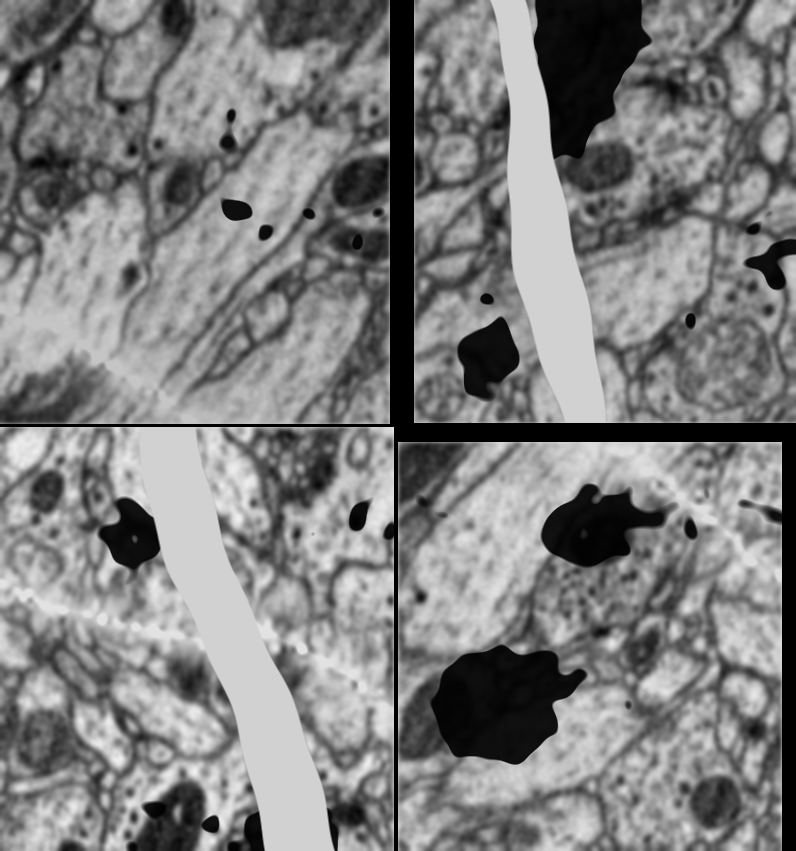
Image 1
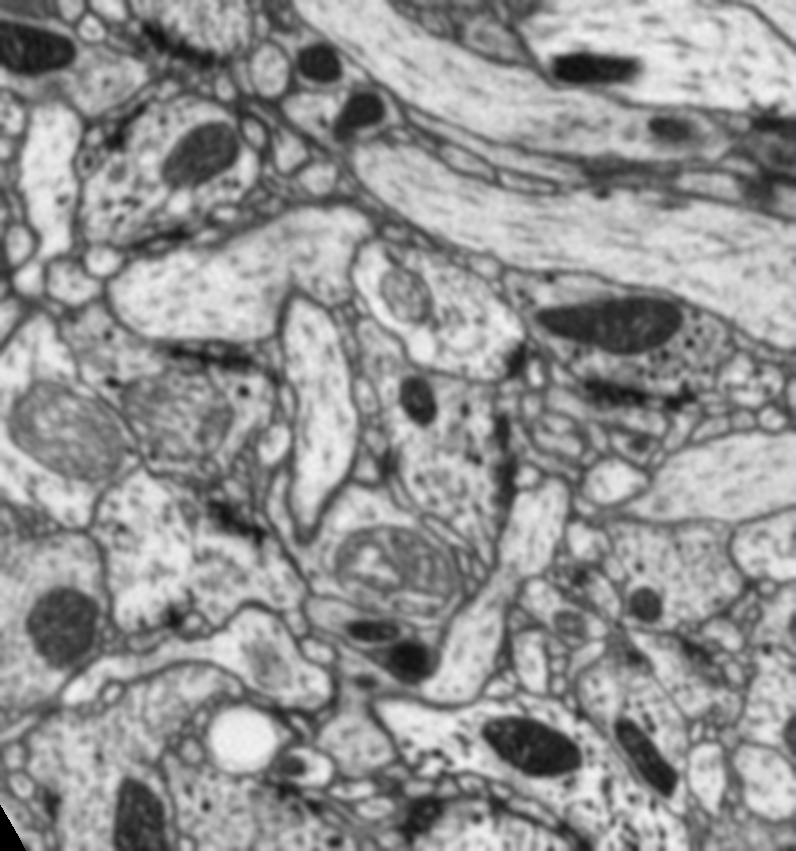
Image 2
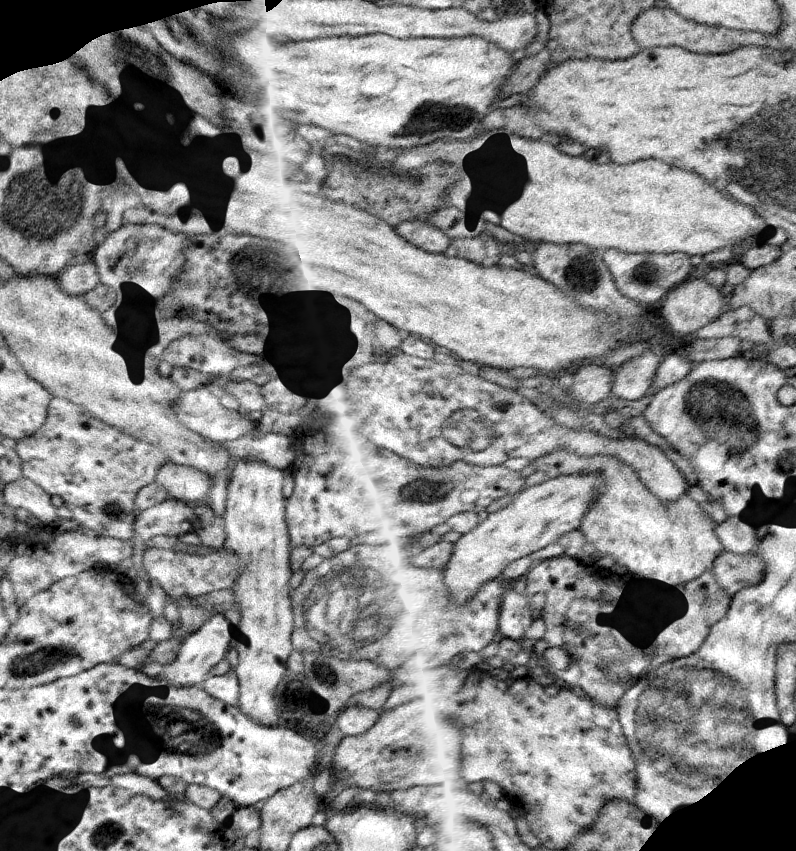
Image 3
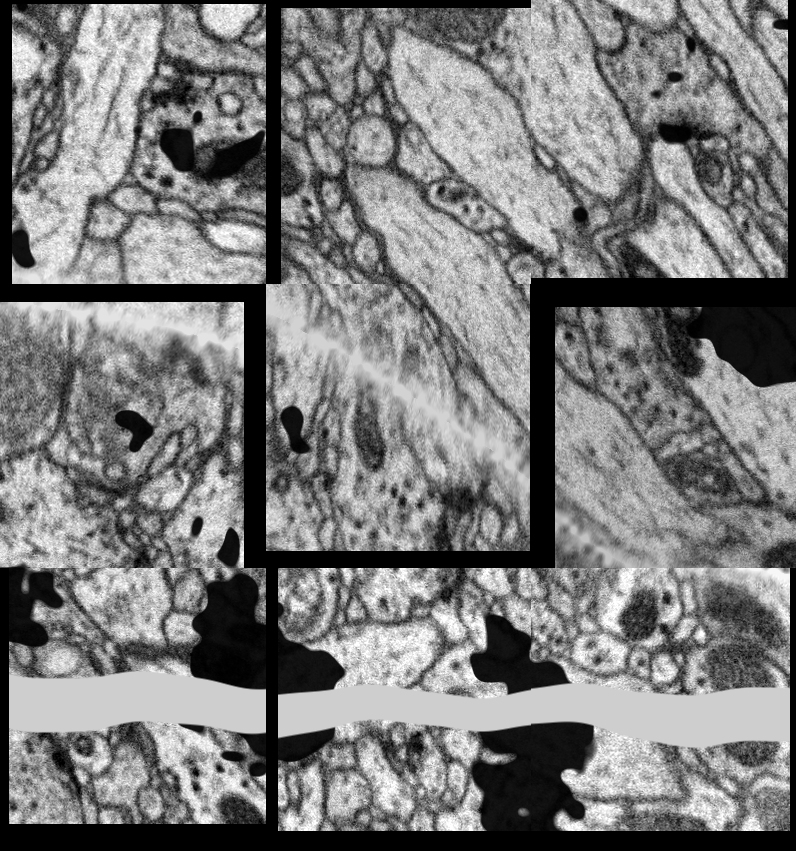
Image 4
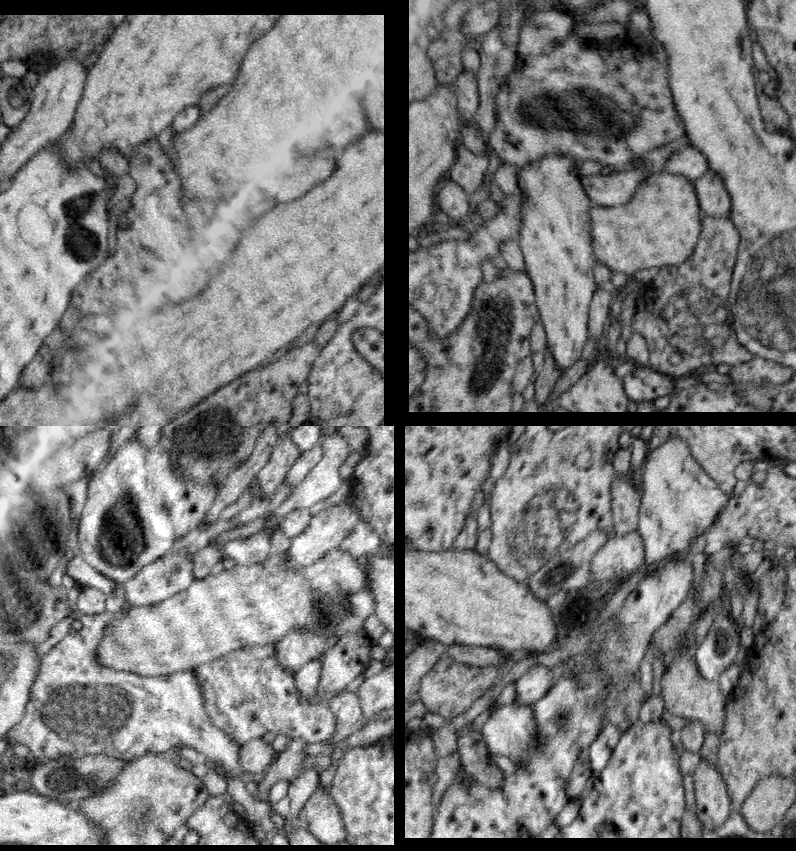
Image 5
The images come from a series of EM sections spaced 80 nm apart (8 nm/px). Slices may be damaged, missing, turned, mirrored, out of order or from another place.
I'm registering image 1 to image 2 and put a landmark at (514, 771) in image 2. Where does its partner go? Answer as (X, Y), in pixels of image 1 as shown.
(203, 836)

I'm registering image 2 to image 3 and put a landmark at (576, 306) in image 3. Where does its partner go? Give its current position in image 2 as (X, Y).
(361, 131)

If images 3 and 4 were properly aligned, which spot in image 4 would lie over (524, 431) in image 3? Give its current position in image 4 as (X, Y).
(354, 298)

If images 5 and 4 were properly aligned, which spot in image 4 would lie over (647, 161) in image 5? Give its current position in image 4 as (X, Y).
(171, 204)

